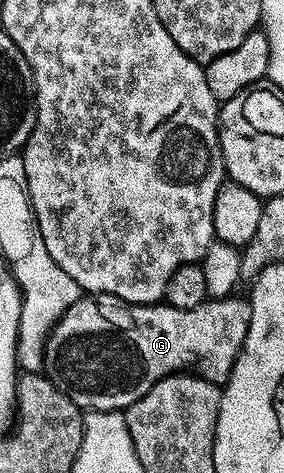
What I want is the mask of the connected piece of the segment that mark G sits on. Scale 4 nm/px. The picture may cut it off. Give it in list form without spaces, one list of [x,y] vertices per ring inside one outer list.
[[[102,293],[82,296],[81,300],[75,303],[75,307],[71,307],[64,313],[61,320],[54,325],[52,333],[49,334],[49,339],[45,342],[44,372],[52,385],[67,395],[67,399],[71,399],[82,411],[90,413],[127,411],[135,403],[139,403],[139,399],[146,397],[163,379],[188,373],[203,377],[212,385],[224,387],[228,385],[231,375],[235,371],[235,363],[247,343],[247,331],[251,331],[253,306],[248,300],[240,301],[239,298],[240,296],[234,295],[228,299],[210,299],[204,305],[195,307],[195,311],[179,311],[175,307],[164,303],[159,305],[132,305],[123,299],[115,299],[111,295],[103,295]]]

